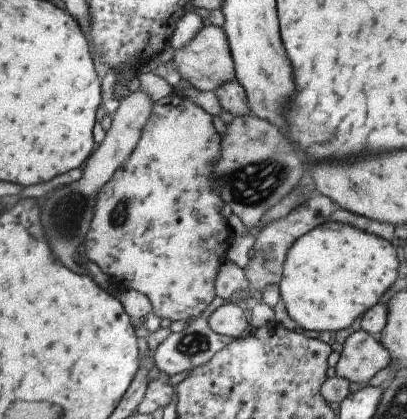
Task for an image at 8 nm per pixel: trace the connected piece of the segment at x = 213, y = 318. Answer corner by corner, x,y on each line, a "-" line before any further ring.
229,301
219,306
207,319
211,330
228,338
240,338
251,327
244,314
244,306

